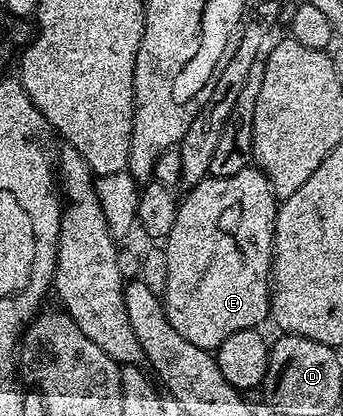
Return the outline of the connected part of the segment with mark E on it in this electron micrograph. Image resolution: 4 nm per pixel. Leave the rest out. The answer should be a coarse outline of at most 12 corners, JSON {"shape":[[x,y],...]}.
{"shape":[[206,177],[163,243],[167,321],[212,352],[270,318],[279,200]]}

